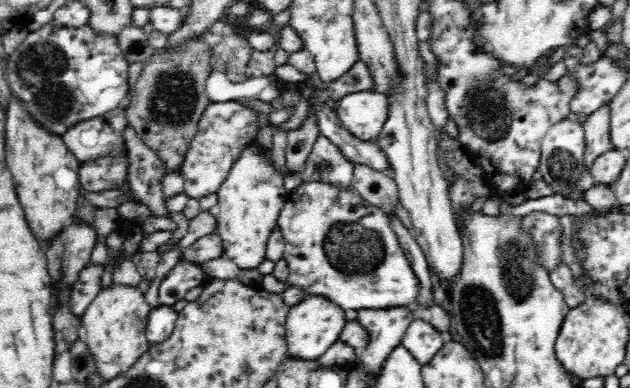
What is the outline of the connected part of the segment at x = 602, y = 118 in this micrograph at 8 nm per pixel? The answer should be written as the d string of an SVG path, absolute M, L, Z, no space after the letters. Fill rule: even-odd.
M611 102L605 103L599 109L589 113L582 123L585 134L585 164L592 167L593 161L613 147L610 138Z

